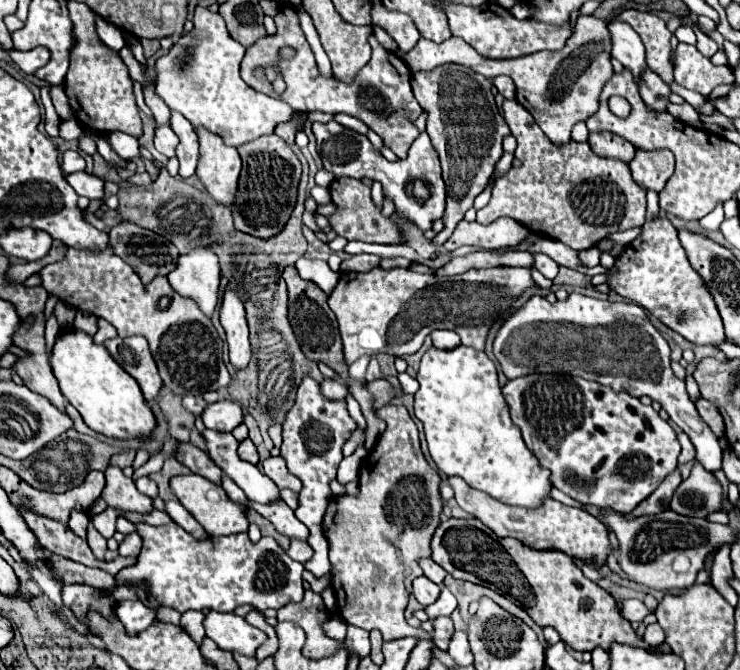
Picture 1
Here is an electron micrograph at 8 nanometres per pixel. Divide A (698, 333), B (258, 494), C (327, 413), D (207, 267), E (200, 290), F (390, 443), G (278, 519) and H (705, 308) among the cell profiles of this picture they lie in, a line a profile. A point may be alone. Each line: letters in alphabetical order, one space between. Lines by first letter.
A H
B
C
D E
F
G

